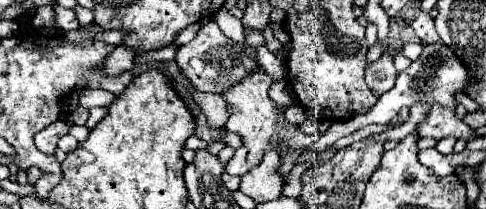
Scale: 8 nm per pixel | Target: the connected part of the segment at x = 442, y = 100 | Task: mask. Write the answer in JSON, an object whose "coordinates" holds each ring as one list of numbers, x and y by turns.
{"coordinates":[[426,44,420,58,416,62,412,62,410,68,406,68,404,72,398,74,396,86,378,98,376,106,368,112,368,116,354,116,352,120,346,120,346,122,334,122,318,138,316,146,324,150,326,146,334,144,338,138,350,136,352,132,356,132,356,130,360,130,368,124,386,124,390,118,394,118,398,114,398,110,402,106,412,106,412,104,418,104,418,102,428,102,428,104,438,102,442,106,454,106,456,104,454,94,458,90,464,90,464,88,466,88,466,66,444,44]]}

